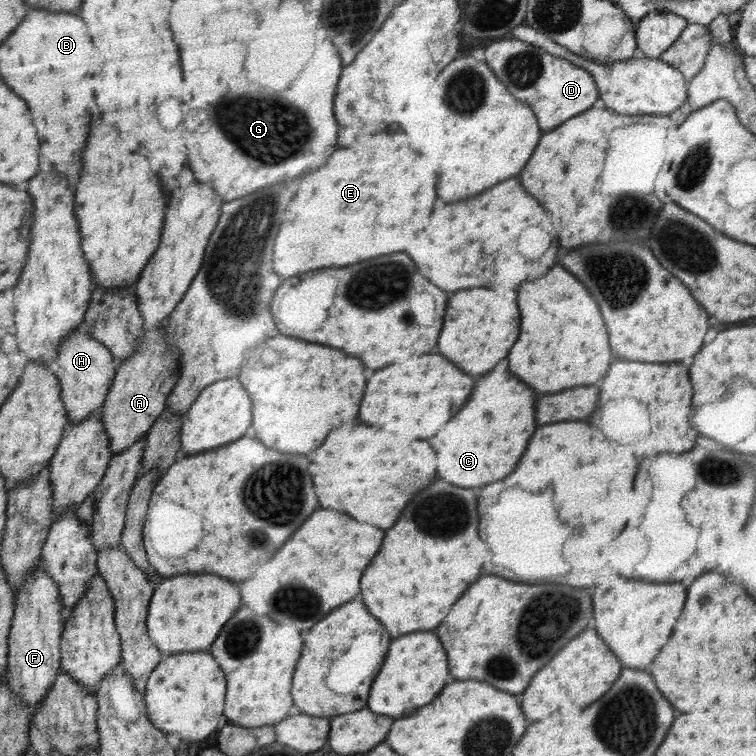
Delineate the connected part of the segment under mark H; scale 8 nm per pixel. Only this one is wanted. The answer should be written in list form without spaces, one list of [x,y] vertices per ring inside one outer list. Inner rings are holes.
[[[79,326],[63,341],[63,346],[59,347],[59,356],[51,369],[61,381],[62,399],[66,404],[70,423],[79,423],[95,414],[105,404],[118,372],[118,363],[106,344]]]

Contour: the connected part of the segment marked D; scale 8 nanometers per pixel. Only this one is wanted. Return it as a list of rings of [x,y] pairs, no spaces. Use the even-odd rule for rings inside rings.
[[[507,36],[507,40],[503,38],[503,42],[495,42],[482,51],[482,58],[491,65],[499,80],[507,85],[509,92],[512,92],[520,101],[534,109],[544,134],[558,128],[564,121],[581,115],[582,112],[589,111],[591,107],[600,104],[599,87],[593,73],[572,64],[569,60],[553,56],[541,47]]]

